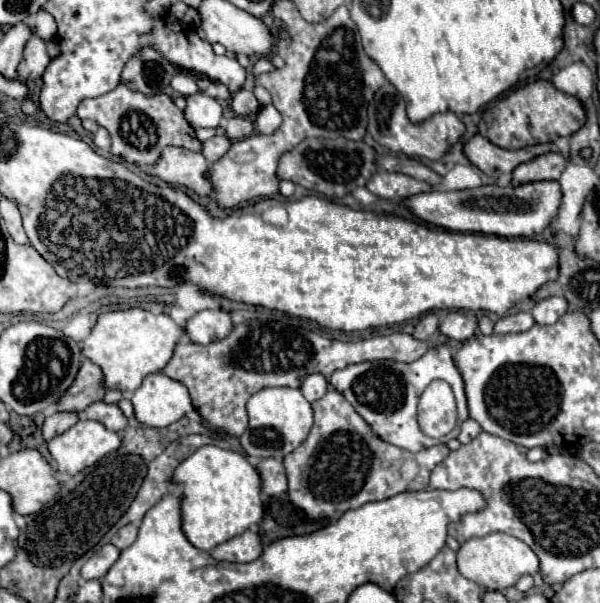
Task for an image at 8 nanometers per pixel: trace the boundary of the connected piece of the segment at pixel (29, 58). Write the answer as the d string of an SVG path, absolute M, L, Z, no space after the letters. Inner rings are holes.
M34 33L24 47L24 57L18 65L18 77L24 81L38 81L48 63L50 57L46 53L46 43Z

